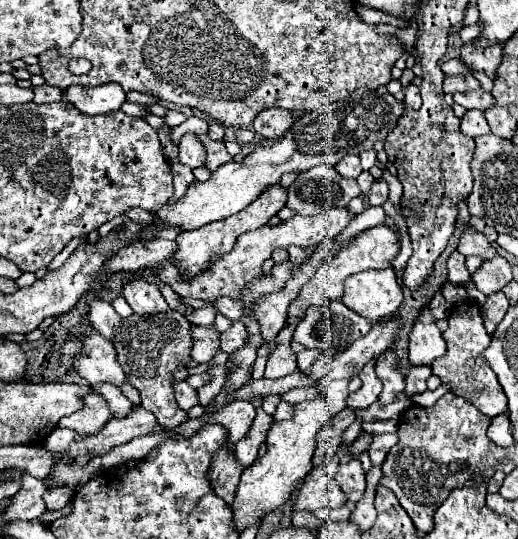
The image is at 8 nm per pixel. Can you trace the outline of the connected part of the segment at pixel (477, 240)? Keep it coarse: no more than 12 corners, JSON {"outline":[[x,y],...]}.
{"outline":[[466,229],[460,237],[462,255],[478,255],[484,261],[498,253],[488,239]]}

